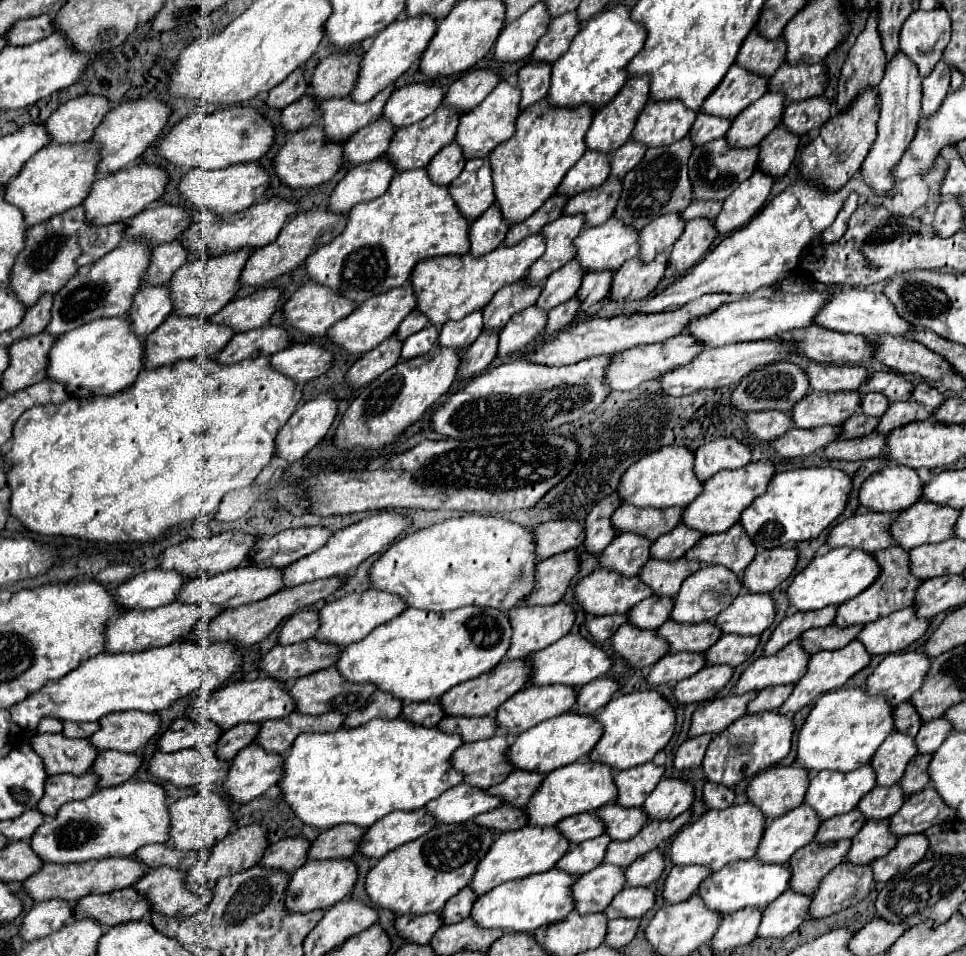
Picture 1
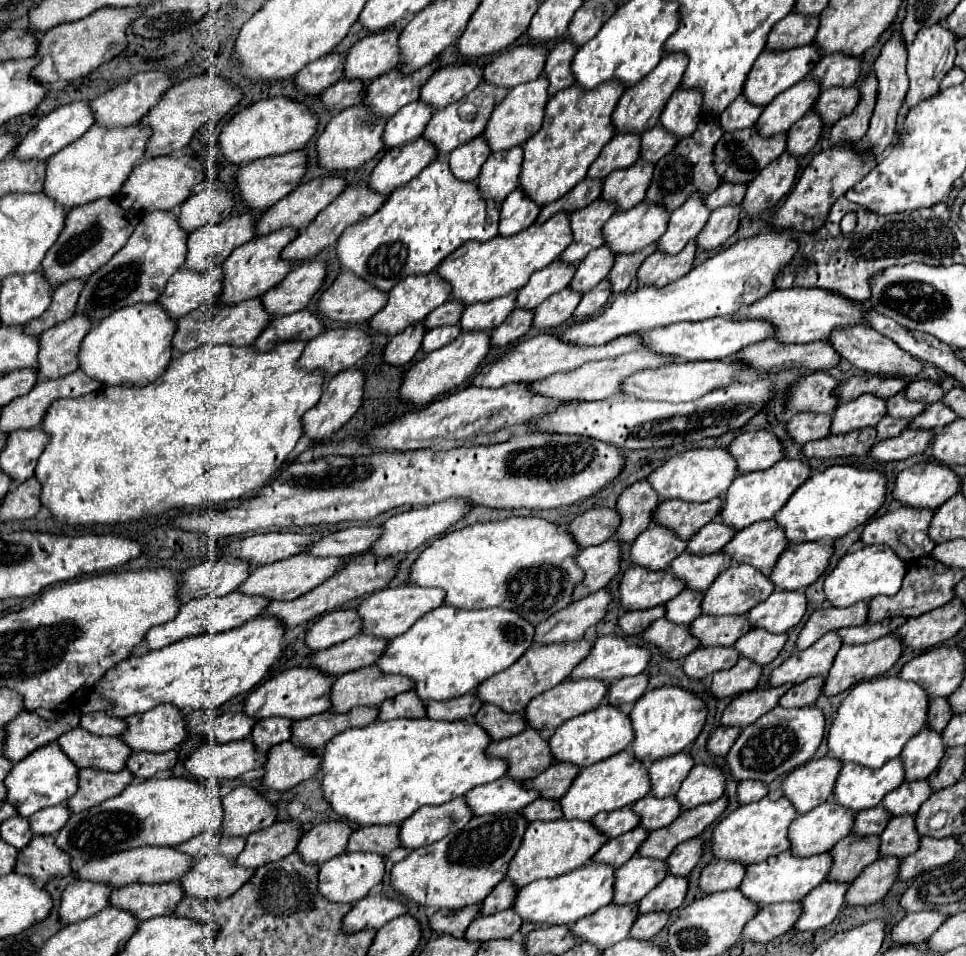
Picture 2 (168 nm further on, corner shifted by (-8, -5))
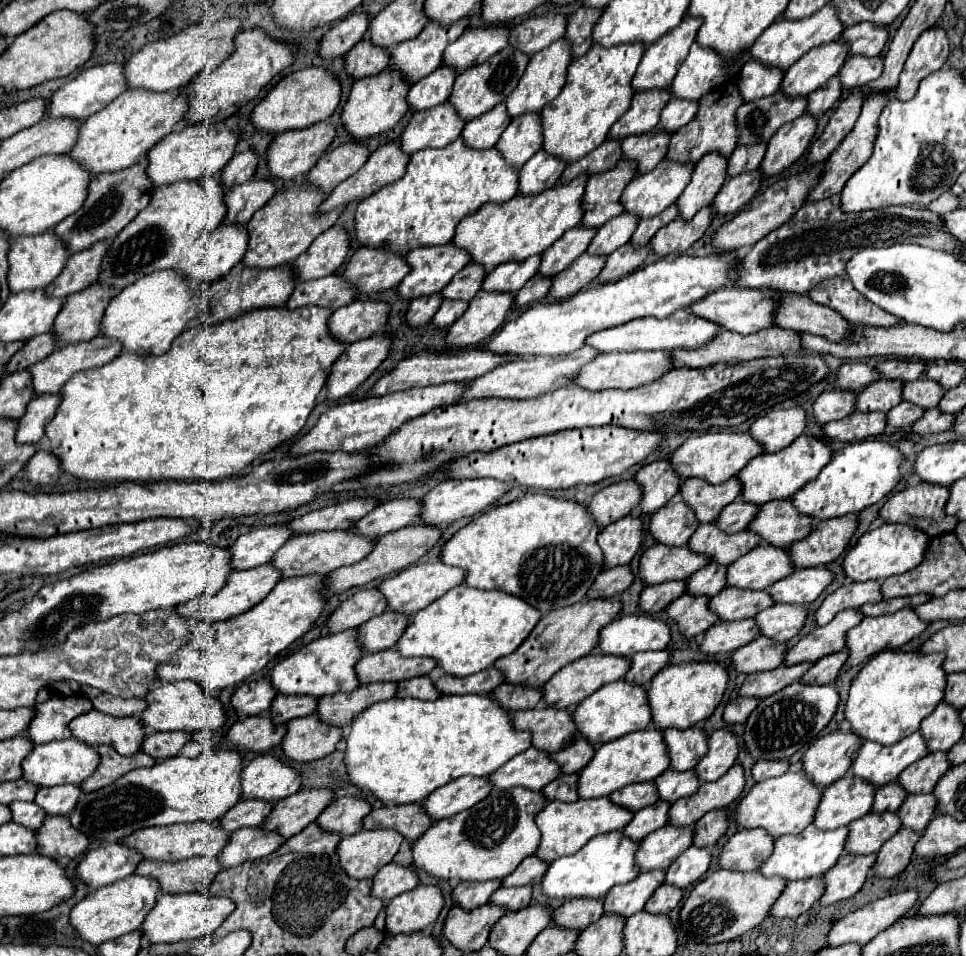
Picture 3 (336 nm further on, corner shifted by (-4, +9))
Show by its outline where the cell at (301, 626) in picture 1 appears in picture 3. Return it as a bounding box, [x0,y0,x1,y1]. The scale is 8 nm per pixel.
[326,589,386,633]

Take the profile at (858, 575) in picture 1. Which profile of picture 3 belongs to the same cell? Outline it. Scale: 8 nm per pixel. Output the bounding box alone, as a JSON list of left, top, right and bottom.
[842,525,928,581]

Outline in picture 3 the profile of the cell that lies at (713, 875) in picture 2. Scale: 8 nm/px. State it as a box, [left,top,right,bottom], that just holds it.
[718,829,772,871]

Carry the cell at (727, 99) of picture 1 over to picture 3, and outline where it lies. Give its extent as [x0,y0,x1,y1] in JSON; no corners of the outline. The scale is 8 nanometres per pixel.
[752,5,844,71]

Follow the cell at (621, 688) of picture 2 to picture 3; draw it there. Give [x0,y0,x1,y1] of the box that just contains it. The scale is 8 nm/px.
[624,651,668,689]

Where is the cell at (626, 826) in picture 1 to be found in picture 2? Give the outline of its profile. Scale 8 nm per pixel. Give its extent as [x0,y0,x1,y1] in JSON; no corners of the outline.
[632,795,682,831]

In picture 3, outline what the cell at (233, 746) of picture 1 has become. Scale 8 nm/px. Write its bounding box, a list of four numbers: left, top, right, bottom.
[270,695,316,725]

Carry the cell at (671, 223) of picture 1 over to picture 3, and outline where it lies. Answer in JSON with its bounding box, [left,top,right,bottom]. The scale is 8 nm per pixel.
[676,155,726,221]

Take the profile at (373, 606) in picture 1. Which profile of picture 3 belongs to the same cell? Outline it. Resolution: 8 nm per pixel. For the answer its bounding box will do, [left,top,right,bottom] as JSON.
[378,561,464,617]

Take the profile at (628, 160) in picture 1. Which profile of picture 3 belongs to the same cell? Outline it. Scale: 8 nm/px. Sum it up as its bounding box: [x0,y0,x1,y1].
[658,101,696,133]

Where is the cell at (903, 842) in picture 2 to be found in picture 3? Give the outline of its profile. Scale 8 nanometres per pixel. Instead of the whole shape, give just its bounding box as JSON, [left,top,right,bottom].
[896,793,936,833]

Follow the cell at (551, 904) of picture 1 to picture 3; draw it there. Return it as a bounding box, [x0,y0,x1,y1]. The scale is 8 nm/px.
[540,831,638,899]

